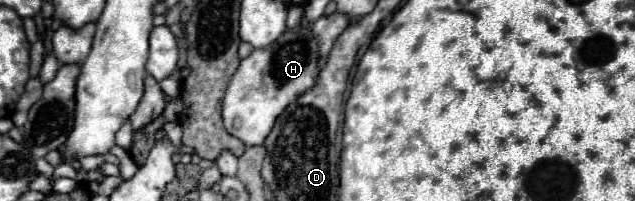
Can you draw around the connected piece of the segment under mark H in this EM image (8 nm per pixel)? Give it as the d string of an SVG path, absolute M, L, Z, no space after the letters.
M301 23L293 31L287 29L285 35L273 43L273 47L265 51L253 51L239 63L239 69L231 77L223 99L225 131L241 139L247 147L263 145L277 115L281 115L281 111L293 103L293 99L313 87L317 75L317 41L311 35L311 25Z

